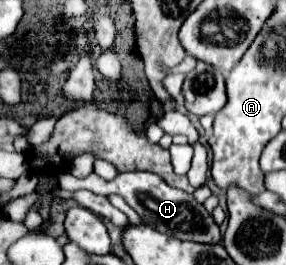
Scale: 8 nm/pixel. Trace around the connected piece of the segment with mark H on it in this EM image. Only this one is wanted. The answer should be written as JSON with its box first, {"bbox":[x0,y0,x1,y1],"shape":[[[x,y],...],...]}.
{"bbox":[57,171,221,243],"shape":[[[129,171],[129,173],[119,173],[113,181],[103,181],[101,177],[97,177],[95,173],[91,173],[85,179],[77,179],[71,173],[61,173],[57,177],[57,185],[63,191],[79,191],[79,189],[89,189],[97,195],[121,195],[139,215],[147,225],[153,225],[157,231],[173,235],[181,241],[195,241],[195,243],[221,243],[221,233],[219,227],[215,225],[213,217],[205,211],[203,205],[197,205],[197,201],[193,201],[193,195],[181,191],[181,189],[173,189],[169,187],[161,177],[157,177],[155,173],[147,173],[147,171]]]}

